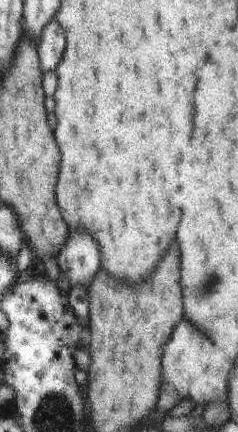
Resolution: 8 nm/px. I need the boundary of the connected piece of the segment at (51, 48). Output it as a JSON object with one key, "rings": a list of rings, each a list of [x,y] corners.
{"rings":[[[56,21],[48,23],[41,32],[37,55],[39,56],[39,69],[44,73],[50,73],[58,67],[62,53],[64,53],[64,33],[58,29]]]}

